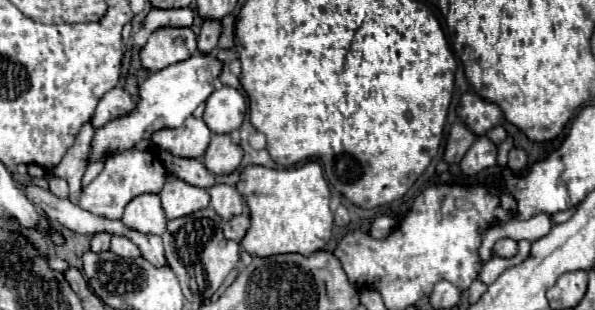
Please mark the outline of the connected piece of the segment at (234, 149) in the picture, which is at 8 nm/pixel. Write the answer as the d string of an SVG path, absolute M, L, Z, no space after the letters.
M213 134L203 164L213 174L231 174L243 160L243 148L229 134Z

